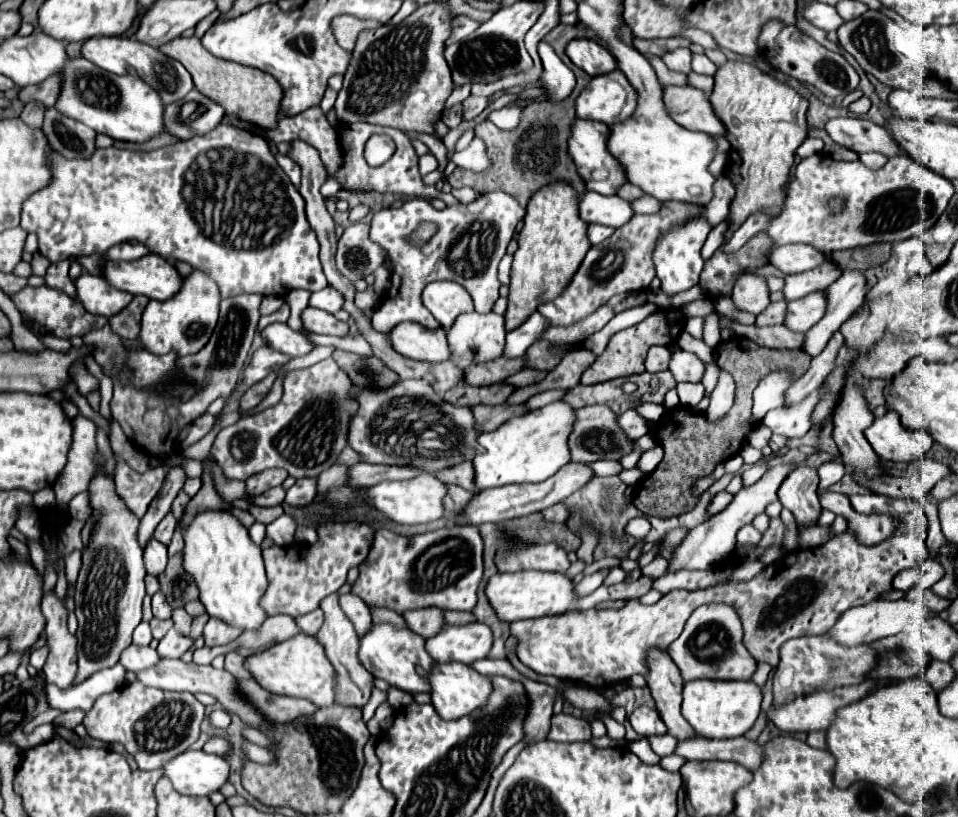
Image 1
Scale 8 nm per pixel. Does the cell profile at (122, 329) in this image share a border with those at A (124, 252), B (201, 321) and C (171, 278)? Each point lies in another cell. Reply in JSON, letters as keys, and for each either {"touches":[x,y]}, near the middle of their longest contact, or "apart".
{"A":"apart","B":{"touches":[140,318]},"C":{"touches":[143,295]}}

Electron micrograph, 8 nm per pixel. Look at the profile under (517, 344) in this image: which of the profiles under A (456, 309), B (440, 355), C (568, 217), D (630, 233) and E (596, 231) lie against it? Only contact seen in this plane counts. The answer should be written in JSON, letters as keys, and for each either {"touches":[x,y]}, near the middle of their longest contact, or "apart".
{"A":"apart","B":"apart","C":{"touches":[522,323]},"D":{"touches":[544,317]},"E":"apart"}

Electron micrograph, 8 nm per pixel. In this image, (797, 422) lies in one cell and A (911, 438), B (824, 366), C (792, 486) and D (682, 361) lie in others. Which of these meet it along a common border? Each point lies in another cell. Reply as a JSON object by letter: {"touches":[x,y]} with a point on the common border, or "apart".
{"A":"apart","B":{"touches":[803,400]},"C":"apart","D":"apart"}

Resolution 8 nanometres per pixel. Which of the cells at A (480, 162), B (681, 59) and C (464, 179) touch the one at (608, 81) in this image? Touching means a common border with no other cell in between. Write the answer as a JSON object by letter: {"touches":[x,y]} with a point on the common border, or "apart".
{"A":"apart","B":"apart","C":{"touches":[578,95]}}

